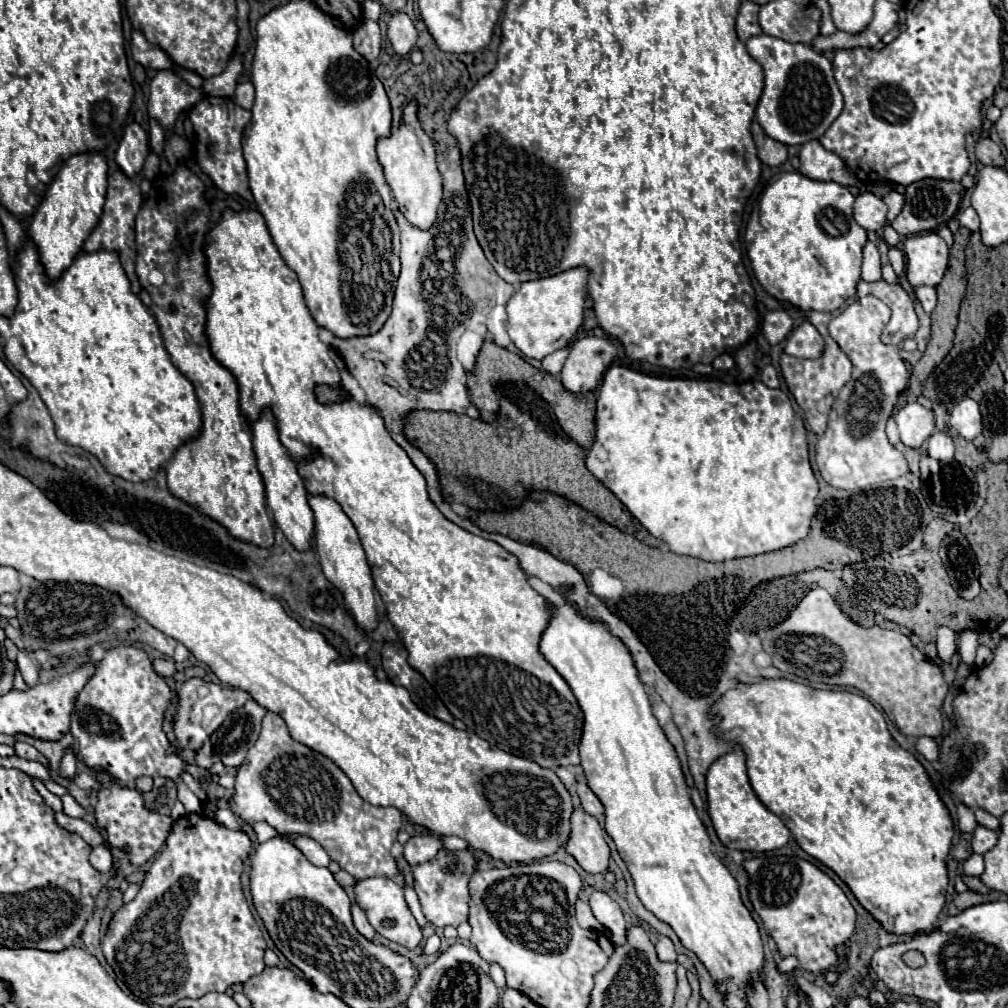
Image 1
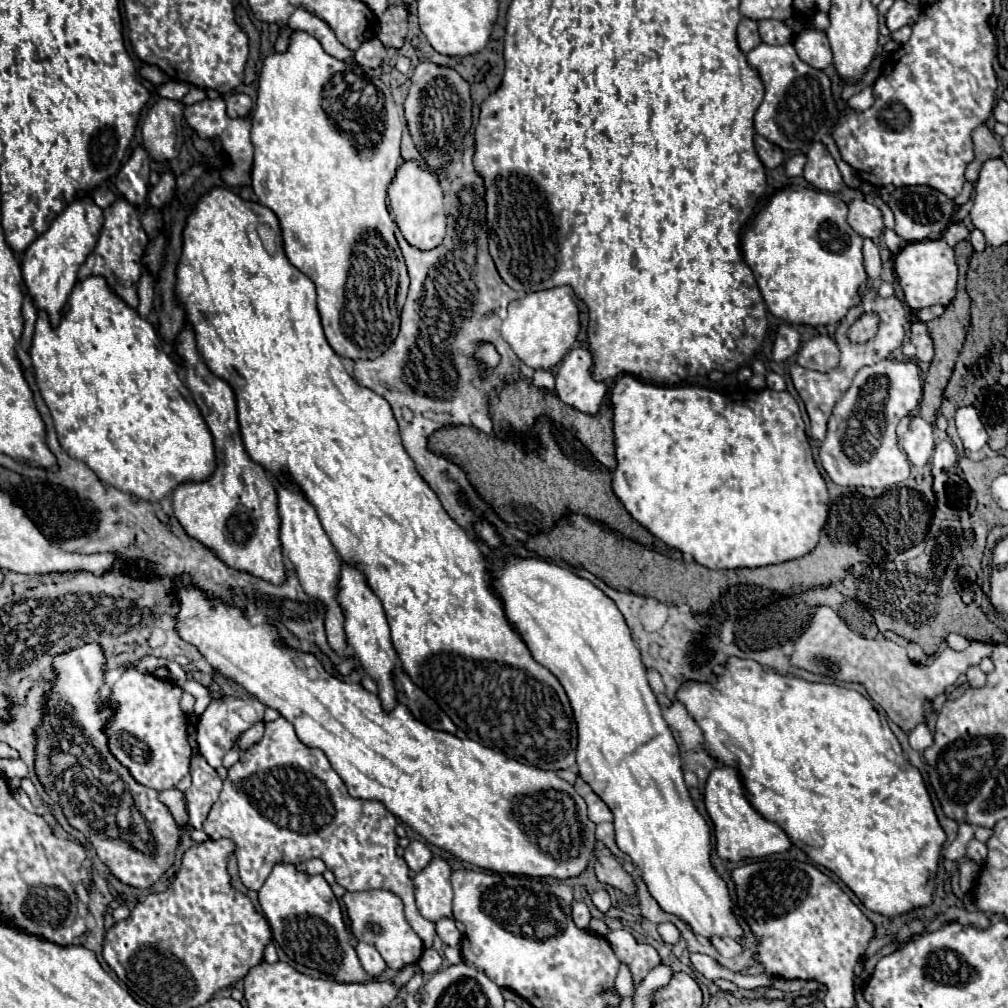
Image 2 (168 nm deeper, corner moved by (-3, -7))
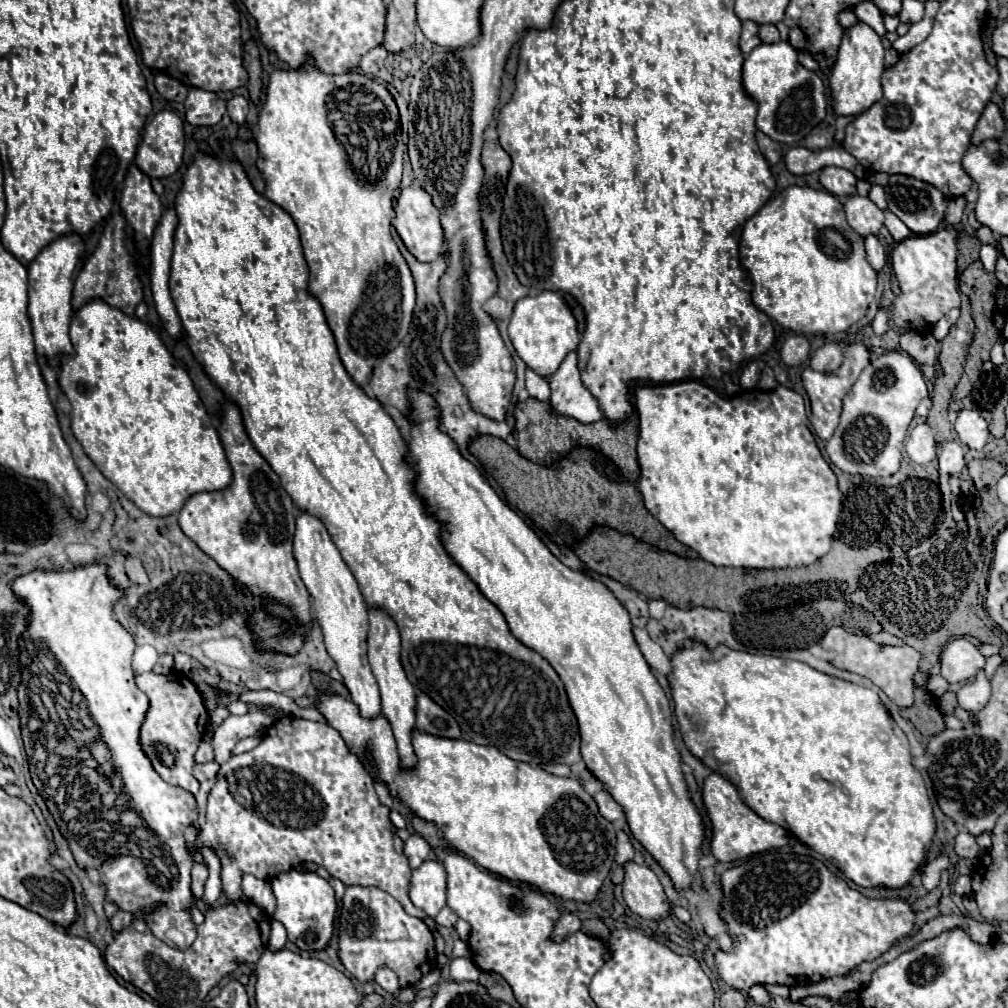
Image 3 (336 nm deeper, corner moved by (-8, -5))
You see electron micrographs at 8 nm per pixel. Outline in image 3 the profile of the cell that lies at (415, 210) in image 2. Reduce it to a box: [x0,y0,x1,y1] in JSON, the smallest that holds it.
[394,184,444,262]

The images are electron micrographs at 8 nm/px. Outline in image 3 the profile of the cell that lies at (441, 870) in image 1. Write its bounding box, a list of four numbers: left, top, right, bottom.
[408,860,446,918]

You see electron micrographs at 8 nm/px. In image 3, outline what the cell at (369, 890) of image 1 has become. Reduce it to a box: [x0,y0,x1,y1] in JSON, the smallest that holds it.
[338,886,438,986]

